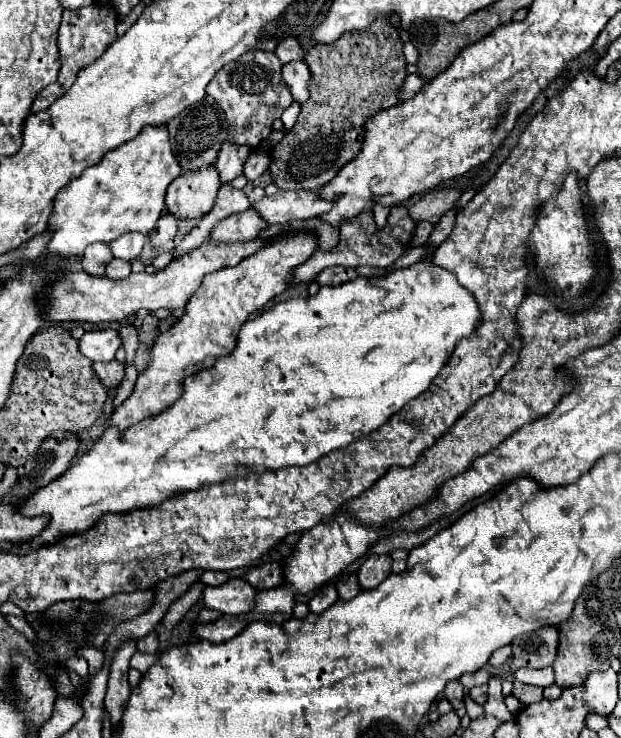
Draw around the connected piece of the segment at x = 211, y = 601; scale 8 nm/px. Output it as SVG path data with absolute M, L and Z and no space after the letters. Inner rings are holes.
M233 577L223 585L205 587L203 601L209 609L227 613L227 615L241 615L249 613L255 607L257 589L249 585L245 579Z

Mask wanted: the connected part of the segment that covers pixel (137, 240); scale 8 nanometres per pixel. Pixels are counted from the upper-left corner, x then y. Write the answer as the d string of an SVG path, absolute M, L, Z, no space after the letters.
M131 231L129 235L121 235L121 239L115 239L111 243L111 251L119 259L135 261L143 249L143 243L145 243L145 235L137 235L137 231Z

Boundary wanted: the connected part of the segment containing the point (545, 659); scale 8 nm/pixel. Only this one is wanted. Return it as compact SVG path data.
M541 627L533 633L519 635L511 643L513 647L511 669L517 671L521 667L531 667L531 669L551 667L557 655L557 639L559 639L557 627Z

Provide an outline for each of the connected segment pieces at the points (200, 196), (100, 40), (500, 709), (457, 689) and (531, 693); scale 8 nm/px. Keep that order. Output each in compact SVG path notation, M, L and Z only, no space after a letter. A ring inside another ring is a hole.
M201 167L201 171L187 171L177 179L173 179L173 183L169 185L165 205L177 219L203 217L213 207L219 187L221 187L221 179L217 175L217 167Z
M93 3L89 7L83 7L83 9L65 9L63 11L63 21L61 21L61 27L59 27L59 59L61 59L61 71L59 71L59 77L55 83L47 85L39 95L37 99L33 101L33 107L31 111L43 111L47 109L55 99L59 99L75 81L77 73L91 65L97 57L103 55L103 51L117 39L116 27L118 22L118 14L111 5L100 5Z
M497 677L489 679L489 690L487 703L483 705L485 715L493 715L501 721L509 721L513 715L507 711L505 703L503 703L502 682Z
M457 679L457 681L451 681L451 683L445 687L445 697L451 701L453 709L465 707L465 703L463 703L463 685L461 685L459 679Z
M513 683L513 695L521 701L521 703L525 703L525 705L529 705L529 703L533 703L533 701L539 701L541 699L541 693L543 693L543 689L541 687L533 687L533 685L523 685L523 683Z

